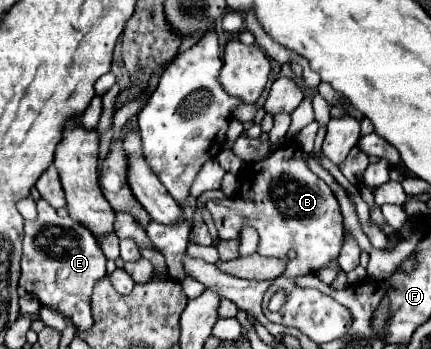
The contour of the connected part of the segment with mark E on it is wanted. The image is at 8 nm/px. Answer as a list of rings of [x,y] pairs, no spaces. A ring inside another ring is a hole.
[[[45,200],[37,202],[37,210],[37,220],[25,222],[19,286],[29,294],[35,294],[43,306],[55,308],[71,318],[79,332],[87,332],[93,326],[91,292],[95,282],[105,276],[105,254],[93,234],[79,222],[69,216],[61,218]]]

